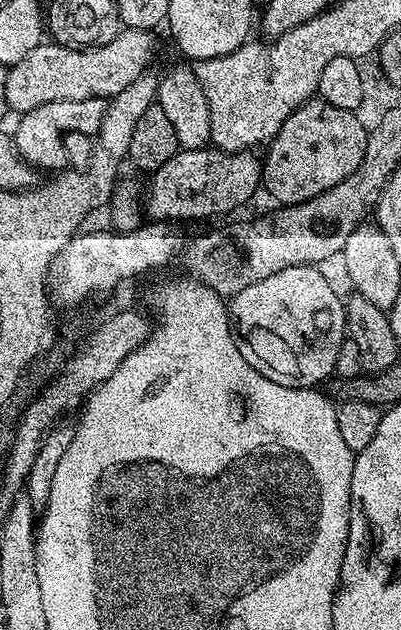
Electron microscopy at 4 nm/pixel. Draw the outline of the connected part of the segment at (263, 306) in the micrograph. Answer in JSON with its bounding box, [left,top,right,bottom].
[228,264,346,388]

